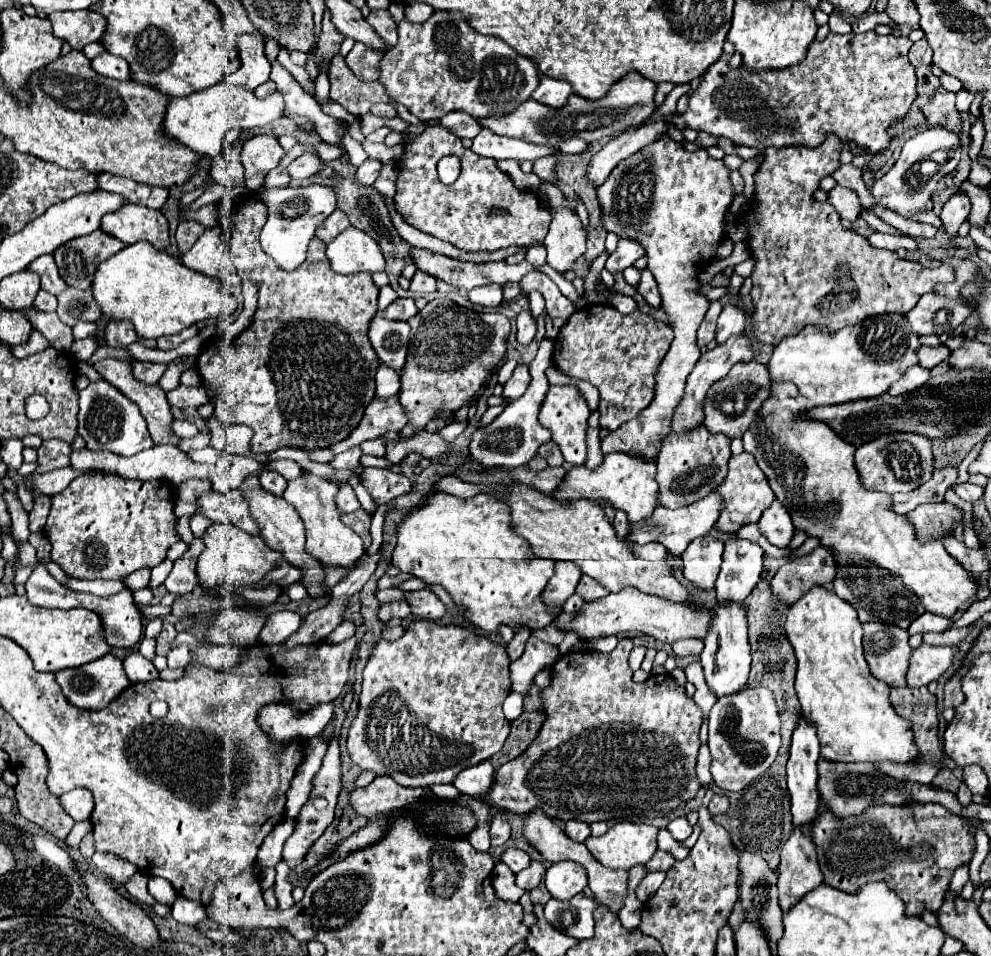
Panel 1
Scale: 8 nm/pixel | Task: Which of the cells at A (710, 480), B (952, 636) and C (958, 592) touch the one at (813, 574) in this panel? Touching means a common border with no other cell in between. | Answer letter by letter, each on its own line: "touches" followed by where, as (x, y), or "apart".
A: apart
B: apart
C: touches (833, 558)

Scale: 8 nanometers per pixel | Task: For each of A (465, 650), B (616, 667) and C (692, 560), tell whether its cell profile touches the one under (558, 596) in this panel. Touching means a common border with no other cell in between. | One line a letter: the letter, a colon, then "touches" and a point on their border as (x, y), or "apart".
A: apart
B: apart
C: apart

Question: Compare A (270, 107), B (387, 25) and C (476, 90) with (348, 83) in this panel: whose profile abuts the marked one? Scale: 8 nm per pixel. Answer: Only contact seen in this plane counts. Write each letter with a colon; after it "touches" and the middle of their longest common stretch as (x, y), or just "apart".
A: apart
B: apart
C: touches (399, 102)

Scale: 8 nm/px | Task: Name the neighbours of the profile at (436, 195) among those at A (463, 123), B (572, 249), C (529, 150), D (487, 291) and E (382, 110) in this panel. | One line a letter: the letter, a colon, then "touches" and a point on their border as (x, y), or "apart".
A: touches (453, 132)
B: touches (549, 212)
C: touches (482, 155)
D: apart
E: apart

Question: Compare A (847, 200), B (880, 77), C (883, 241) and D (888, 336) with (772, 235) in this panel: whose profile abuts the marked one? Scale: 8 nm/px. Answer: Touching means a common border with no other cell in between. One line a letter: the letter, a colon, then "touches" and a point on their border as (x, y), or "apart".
A: touches (833, 208)
B: touches (805, 145)
C: touches (879, 247)
D: touches (838, 329)

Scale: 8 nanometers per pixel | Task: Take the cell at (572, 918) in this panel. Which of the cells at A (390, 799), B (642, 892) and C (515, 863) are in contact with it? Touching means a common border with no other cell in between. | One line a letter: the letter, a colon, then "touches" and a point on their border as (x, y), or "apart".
A: apart
B: apart
C: apart

